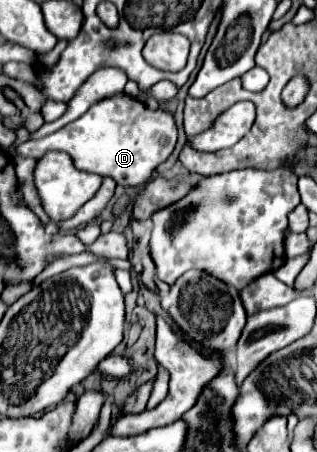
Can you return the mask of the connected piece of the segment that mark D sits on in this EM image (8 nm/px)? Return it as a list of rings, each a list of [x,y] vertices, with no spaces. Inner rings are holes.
[[[118,92],[104,100],[98,100],[88,108],[84,116],[66,124],[58,132],[40,140],[28,140],[18,148],[18,156],[42,158],[48,150],[66,152],[74,166],[82,172],[92,172],[112,178],[118,186],[144,186],[152,172],[168,160],[178,140],[178,128],[174,116],[166,110],[150,110],[140,100]]]

